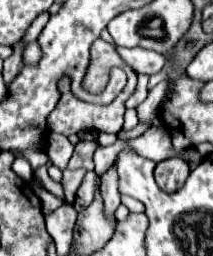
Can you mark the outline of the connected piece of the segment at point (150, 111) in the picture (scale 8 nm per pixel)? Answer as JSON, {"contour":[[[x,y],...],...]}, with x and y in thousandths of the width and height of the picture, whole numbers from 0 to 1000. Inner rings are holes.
{"contour":[[[784,309],[756,316],[718,355],[700,355],[690,387],[671,402],[643,410],[643,457],[653,457],[653,480],[681,480],[681,488],[709,488],[709,473],[746,449],[746,395],[775,363],[775,340],[784,340]]]}

